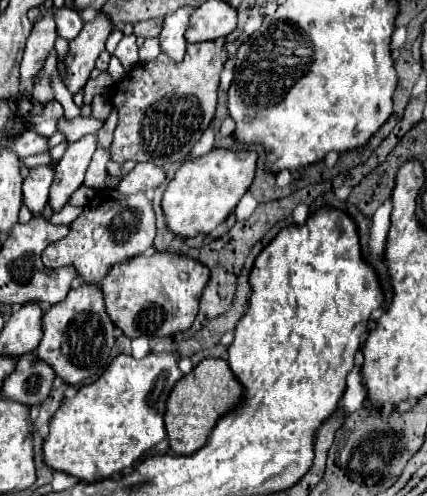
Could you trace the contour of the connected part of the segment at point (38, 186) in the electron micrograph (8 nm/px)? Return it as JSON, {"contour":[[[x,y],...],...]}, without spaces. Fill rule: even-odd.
{"contour":[[[36,166],[30,168],[30,174],[24,180],[22,194],[24,194],[24,206],[28,206],[30,212],[42,212],[48,202],[48,190],[52,186],[54,170],[50,166]]]}

